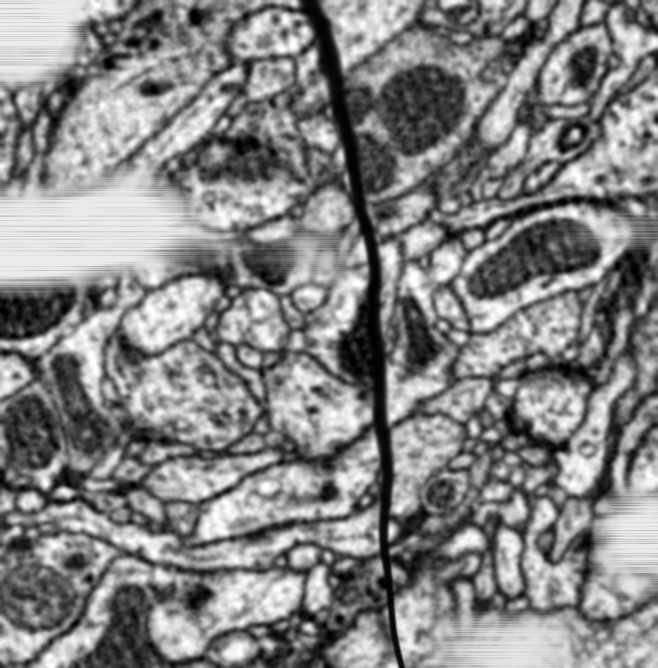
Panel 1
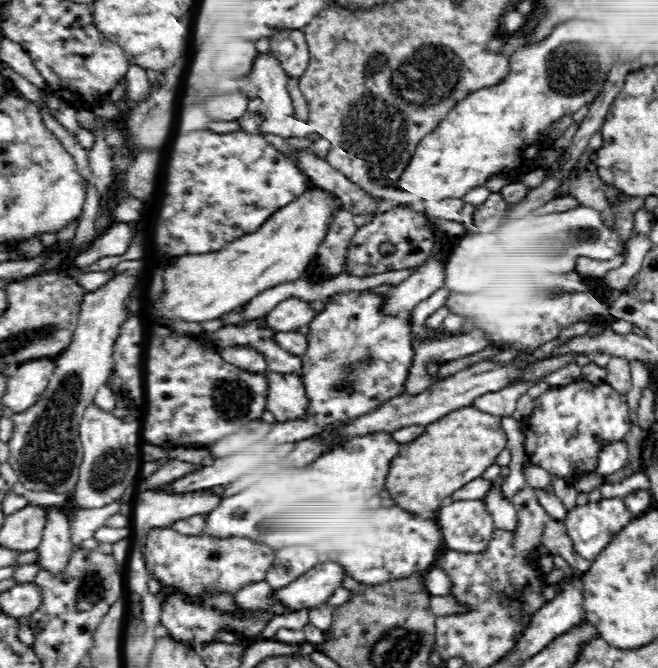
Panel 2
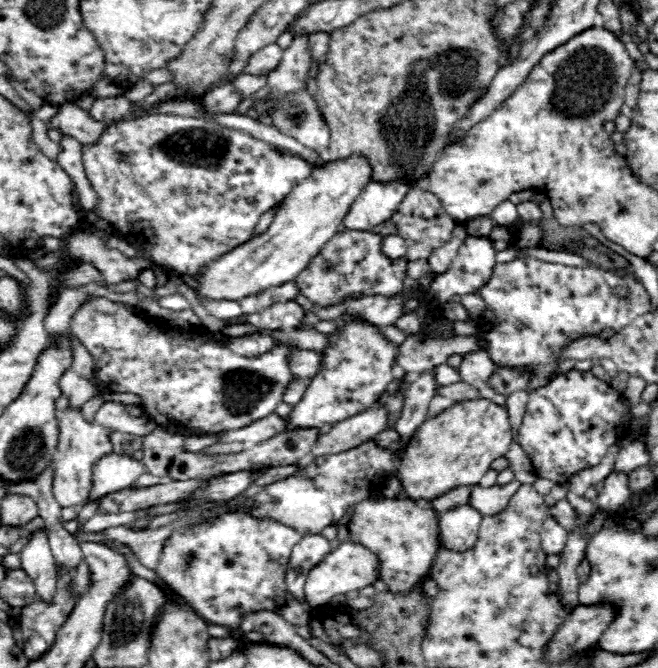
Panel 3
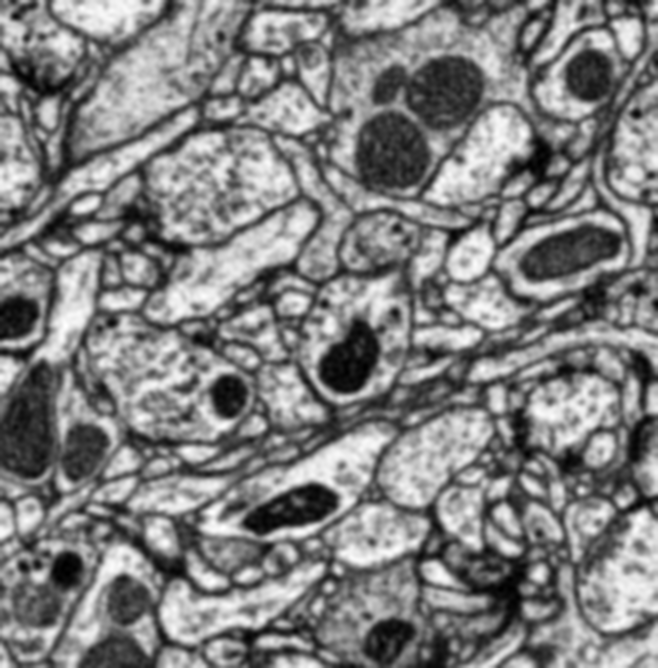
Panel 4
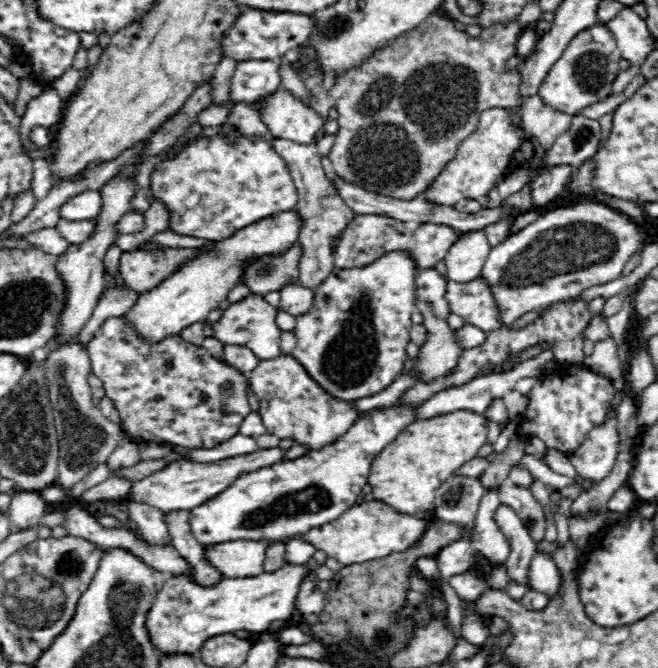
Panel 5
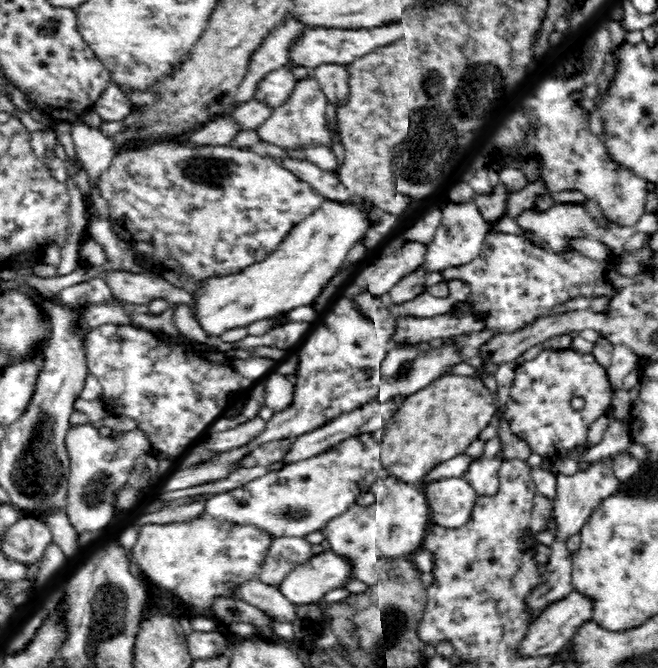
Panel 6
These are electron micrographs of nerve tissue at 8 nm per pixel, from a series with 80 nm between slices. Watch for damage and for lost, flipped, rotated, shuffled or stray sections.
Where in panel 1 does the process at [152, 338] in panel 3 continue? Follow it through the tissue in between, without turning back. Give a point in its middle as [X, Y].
[186, 394]

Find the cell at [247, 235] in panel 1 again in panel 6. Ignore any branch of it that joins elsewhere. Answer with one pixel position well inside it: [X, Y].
[312, 255]

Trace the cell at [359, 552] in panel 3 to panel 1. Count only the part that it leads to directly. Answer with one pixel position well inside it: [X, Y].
[205, 605]

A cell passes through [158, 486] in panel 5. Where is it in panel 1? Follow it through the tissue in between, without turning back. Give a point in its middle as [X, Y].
[185, 479]

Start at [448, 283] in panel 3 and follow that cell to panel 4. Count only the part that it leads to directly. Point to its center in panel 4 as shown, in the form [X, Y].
[470, 256]

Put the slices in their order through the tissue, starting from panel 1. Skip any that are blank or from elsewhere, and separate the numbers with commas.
1, 5, 4, 2, 6, 3

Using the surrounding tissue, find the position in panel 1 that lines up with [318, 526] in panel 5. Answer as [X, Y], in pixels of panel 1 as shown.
[332, 524]

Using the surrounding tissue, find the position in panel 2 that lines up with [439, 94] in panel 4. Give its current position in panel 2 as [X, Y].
[416, 84]

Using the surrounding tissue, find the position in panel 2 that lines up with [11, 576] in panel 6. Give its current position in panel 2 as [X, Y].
[15, 556]

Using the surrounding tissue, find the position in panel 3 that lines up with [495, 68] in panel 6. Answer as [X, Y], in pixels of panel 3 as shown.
[470, 57]

